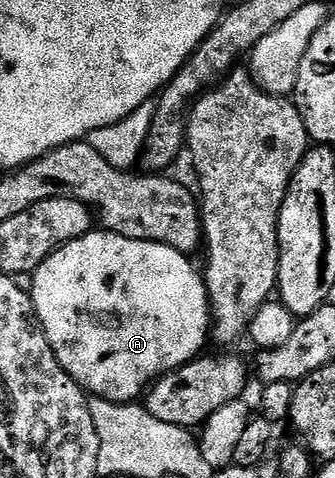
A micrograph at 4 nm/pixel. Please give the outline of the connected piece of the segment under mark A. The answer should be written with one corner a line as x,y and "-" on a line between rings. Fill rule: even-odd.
91,231
80,239
61,245
48,259
40,263
40,267
32,275
34,286
29,286
28,292
34,301
34,316
38,319
60,367
80,388
94,397
102,397
105,401
115,401
117,405
134,403
143,396
144,390
151,383
163,377
165,373
171,373
181,365
187,365
195,357
203,352
208,345
208,332
212,327
210,315
210,300
206,294
206,283
201,272
194,270
194,265
187,254
176,251
167,245
161,245
155,241
137,241
136,239
124,239
124,235
107,233
105,231

